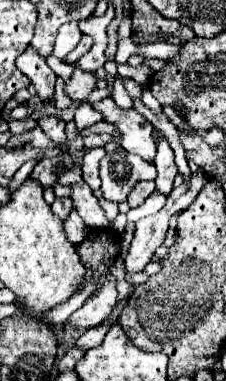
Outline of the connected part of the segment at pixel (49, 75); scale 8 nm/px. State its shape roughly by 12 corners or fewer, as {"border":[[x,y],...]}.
{"border":[[31,45],[17,69],[31,79],[41,101],[53,95],[57,75]]}

